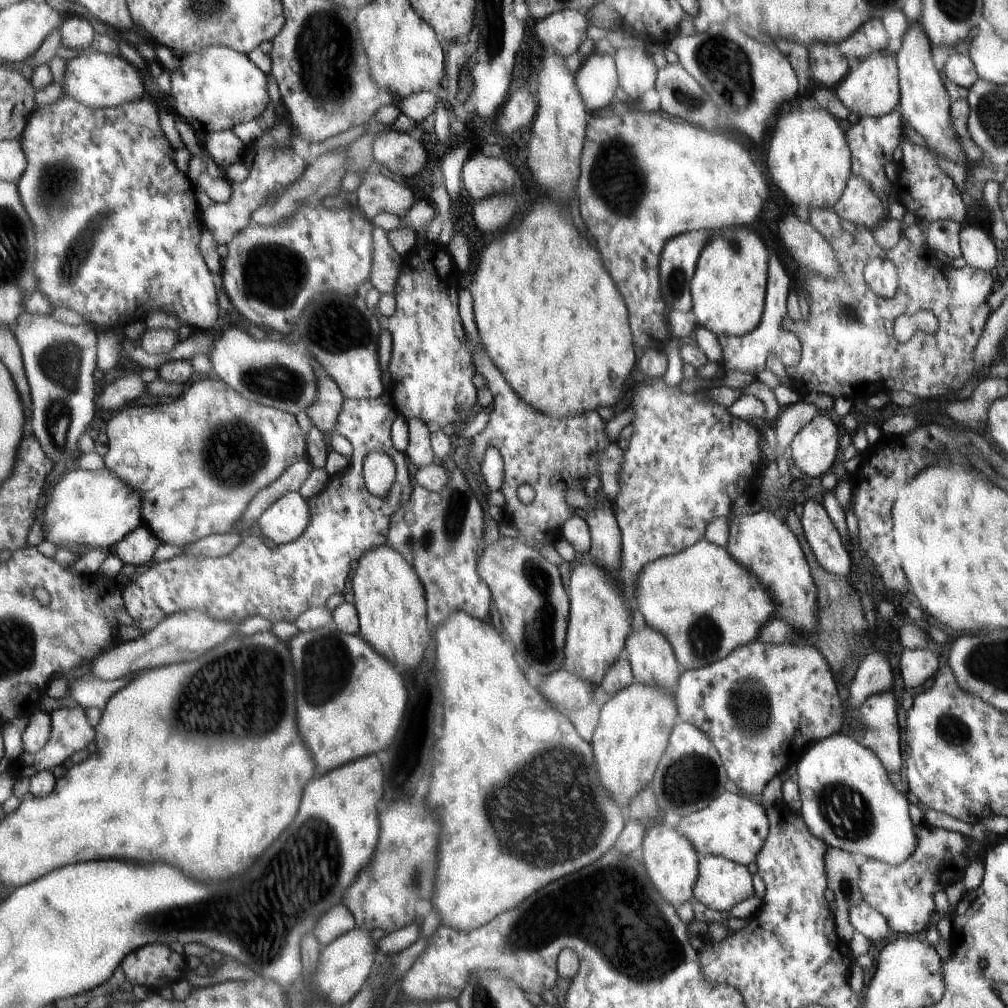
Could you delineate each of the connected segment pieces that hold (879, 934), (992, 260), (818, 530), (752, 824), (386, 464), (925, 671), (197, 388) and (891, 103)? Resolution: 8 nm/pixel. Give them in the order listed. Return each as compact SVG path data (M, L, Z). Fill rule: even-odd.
M864 901L858 906L850 908L849 920L856 931L860 932L862 936L866 936L871 942L886 940L888 934L892 933L885 916Z
M974 223L963 225L959 232L959 245L967 265L986 272L996 268L999 246L988 228Z
M806 501L802 504L802 524L805 537L822 568L828 572L848 577L850 574L850 554L842 541L823 504Z
M725 791L702 811L682 817L676 824L682 836L686 834L697 849L697 855L715 855L732 860L735 864L748 866L756 861L762 844L768 840L768 818L764 816L764 808L760 803L752 802L750 798L742 798L742 793Z
M370 451L363 460L363 479L371 493L385 497L395 479L395 464L390 455Z
M932 649L906 650L900 654L900 674L906 688L918 688L938 670L938 656Z
M216 378L191 384L171 404L127 407L108 423L108 468L142 494L144 522L168 544L193 545L210 535L227 535L248 510L254 496L290 466L308 458L307 438L293 413L251 401L237 388Z
M887 50L880 51L861 60L858 68L850 70L832 90L850 113L854 112L860 117L880 118L895 110L894 106L901 100L901 92L898 92L898 73L894 54L888 54Z

